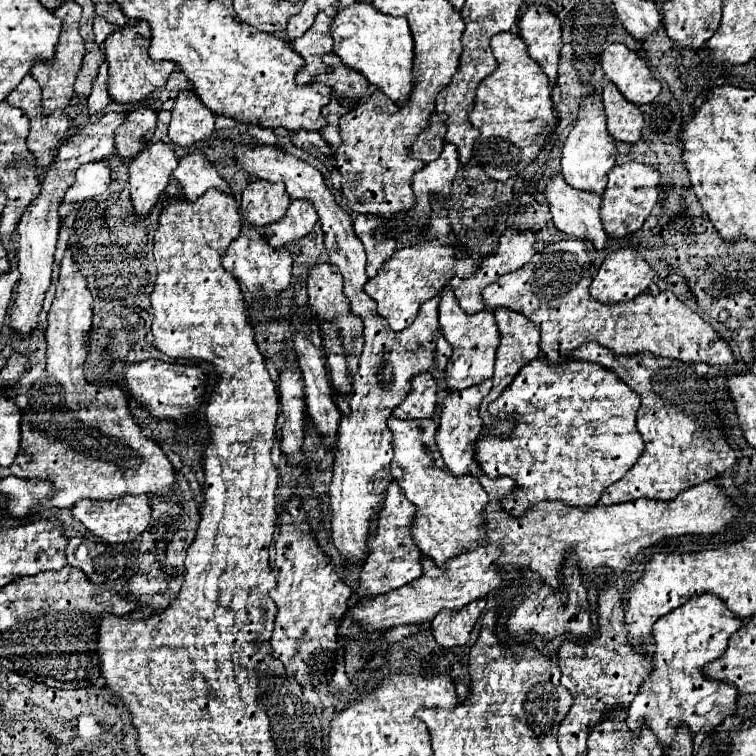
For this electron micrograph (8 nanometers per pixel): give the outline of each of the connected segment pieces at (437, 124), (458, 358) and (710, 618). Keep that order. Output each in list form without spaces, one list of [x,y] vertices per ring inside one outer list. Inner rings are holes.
[[[438,115],[432,117],[430,127],[422,131],[422,135],[418,135],[416,143],[412,145],[412,157],[420,159],[424,163],[438,159],[442,145],[444,145],[444,135],[446,135],[446,125],[444,125],[444,117],[440,117],[440,121],[436,119]]]
[[[446,285],[440,293],[440,303],[438,303],[438,321],[440,329],[446,337],[446,341],[452,345],[452,357],[446,367],[446,381],[448,381],[448,391],[458,391],[466,389],[470,385],[482,383],[484,379],[490,379],[494,373],[494,353],[500,345],[500,331],[494,321],[494,315],[490,311],[480,311],[474,315],[468,315],[456,301],[452,289]]]
[[[714,593],[696,595],[682,607],[662,617],[652,629],[656,645],[652,655],[654,669],[636,691],[636,697],[628,707],[626,723],[630,731],[638,735],[640,723],[646,723],[666,751],[680,723],[686,723],[692,735],[698,731],[710,733],[724,721],[724,717],[732,715],[738,697],[736,687],[706,679],[702,675],[702,667],[724,655],[730,635],[738,631],[742,623],[744,621],[736,617]]]

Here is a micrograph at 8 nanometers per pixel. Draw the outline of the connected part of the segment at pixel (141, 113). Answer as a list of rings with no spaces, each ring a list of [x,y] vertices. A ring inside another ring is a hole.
[[[144,105],[128,113],[126,121],[116,129],[116,151],[122,159],[138,155],[144,147],[144,137],[152,137],[156,129],[158,115],[152,107]]]

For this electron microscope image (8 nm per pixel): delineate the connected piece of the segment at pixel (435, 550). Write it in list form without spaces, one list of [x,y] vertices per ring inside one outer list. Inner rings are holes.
[[[390,417],[388,429],[394,433],[392,477],[404,491],[406,499],[416,505],[410,533],[422,555],[434,559],[434,563],[444,563],[452,559],[452,555],[484,543],[486,535],[482,525],[482,507],[488,503],[488,493],[474,475],[456,477],[448,471],[448,467],[444,467],[442,455],[434,441],[434,433],[438,429],[436,421],[400,421]]]

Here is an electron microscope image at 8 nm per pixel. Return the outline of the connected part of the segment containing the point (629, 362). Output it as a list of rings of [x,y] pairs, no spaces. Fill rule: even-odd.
[[[588,341],[572,351],[570,359],[604,365],[606,369],[614,371],[632,391],[636,391],[642,401],[638,409],[638,431],[644,437],[644,453],[624,479],[604,489],[604,495],[600,497],[602,505],[626,503],[638,497],[670,501],[676,497],[676,493],[702,481],[710,481],[736,463],[736,455],[722,435],[722,425],[716,419],[716,403],[710,399],[714,393],[708,389],[706,381],[694,373],[692,363],[654,357],[648,351],[616,355],[594,341]]]

